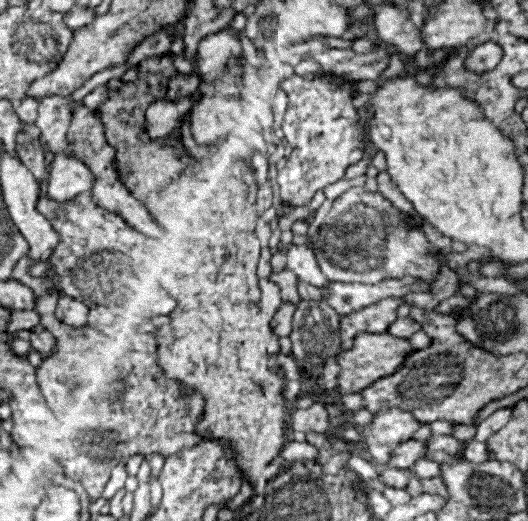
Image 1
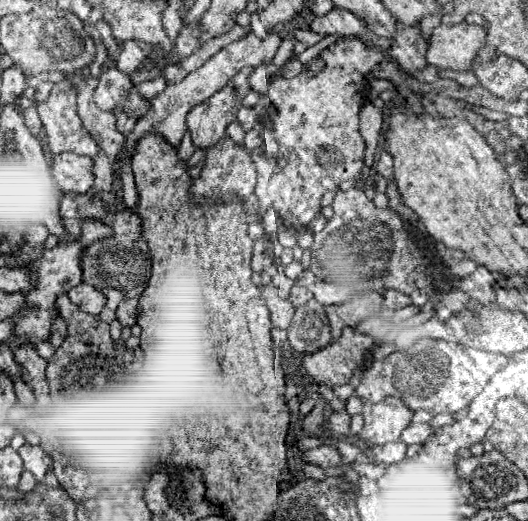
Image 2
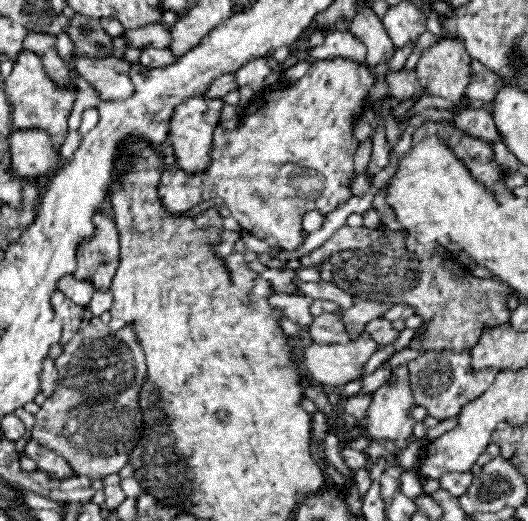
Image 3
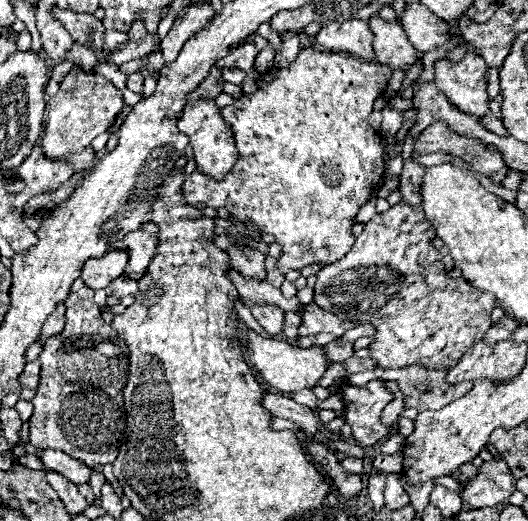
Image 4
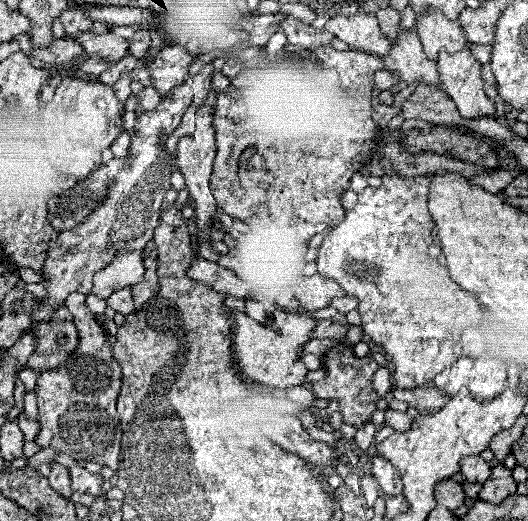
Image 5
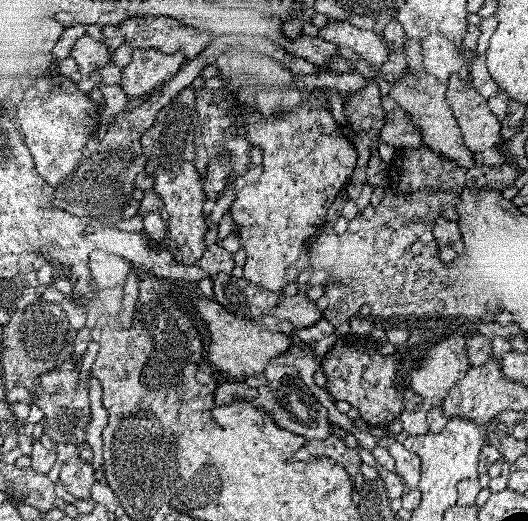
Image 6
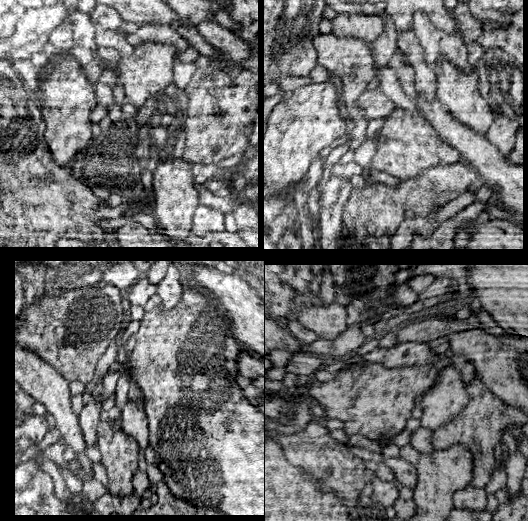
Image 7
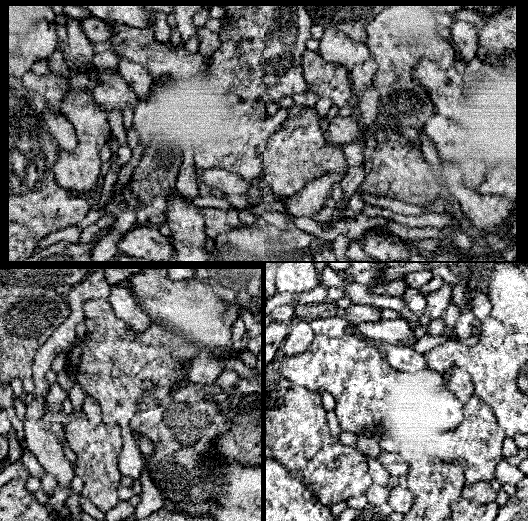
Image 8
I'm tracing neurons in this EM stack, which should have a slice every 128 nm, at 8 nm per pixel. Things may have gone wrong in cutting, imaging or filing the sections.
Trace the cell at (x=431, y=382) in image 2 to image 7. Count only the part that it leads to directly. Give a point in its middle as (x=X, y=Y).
(x=423, y=440)

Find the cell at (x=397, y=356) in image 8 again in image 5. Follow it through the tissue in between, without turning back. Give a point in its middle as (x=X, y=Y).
(x=330, y=314)

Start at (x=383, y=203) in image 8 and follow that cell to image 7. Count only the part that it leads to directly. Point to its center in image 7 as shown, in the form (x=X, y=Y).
(x=352, y=169)

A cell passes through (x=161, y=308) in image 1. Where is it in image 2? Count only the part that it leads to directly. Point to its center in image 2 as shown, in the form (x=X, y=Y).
(x=128, y=313)

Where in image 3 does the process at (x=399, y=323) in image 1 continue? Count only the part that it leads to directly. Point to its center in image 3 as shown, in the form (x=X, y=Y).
(x=381, y=330)

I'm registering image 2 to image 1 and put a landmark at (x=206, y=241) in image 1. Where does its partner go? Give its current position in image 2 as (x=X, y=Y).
(x=194, y=243)

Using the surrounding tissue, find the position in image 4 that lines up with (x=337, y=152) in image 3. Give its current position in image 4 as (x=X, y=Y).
(x=357, y=142)

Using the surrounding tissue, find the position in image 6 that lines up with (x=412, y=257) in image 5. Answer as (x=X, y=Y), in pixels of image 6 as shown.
(x=429, y=257)

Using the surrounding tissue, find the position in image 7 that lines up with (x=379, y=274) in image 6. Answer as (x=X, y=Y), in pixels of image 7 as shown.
(x=378, y=269)

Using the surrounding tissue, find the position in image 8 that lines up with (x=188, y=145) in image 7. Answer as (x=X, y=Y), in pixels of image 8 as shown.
(x=196, y=160)

